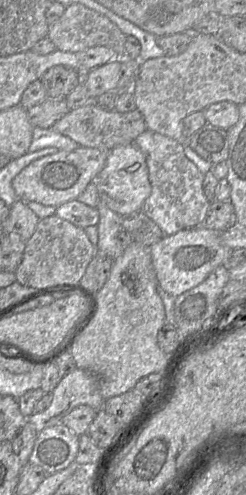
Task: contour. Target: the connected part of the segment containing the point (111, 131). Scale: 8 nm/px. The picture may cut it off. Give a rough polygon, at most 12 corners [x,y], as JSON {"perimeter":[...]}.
{"perimeter":[[93,101],[51,128],[79,147],[134,144],[147,129],[137,109],[104,111]]}

